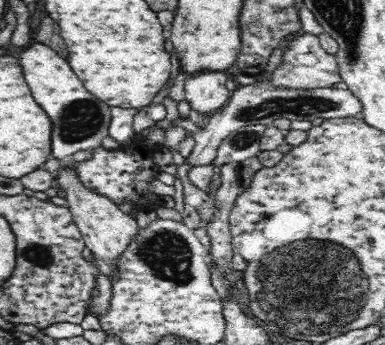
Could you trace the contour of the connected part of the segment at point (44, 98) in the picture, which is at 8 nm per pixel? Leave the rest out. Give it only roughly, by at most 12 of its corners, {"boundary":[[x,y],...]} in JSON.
{"boundary":[[45,44],[19,54],[61,162],[101,147],[111,107]]}

